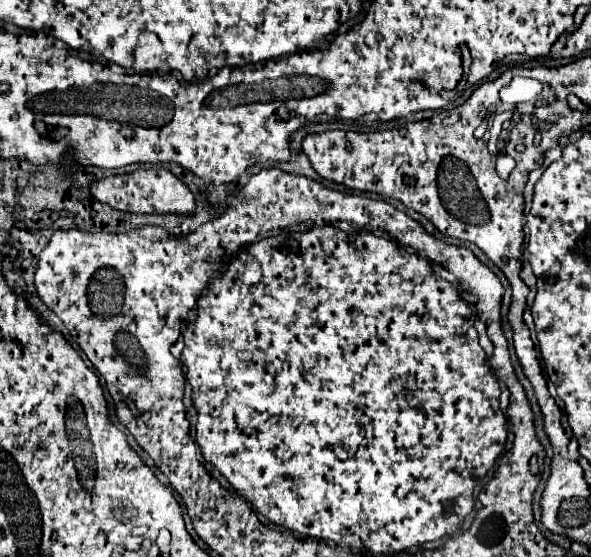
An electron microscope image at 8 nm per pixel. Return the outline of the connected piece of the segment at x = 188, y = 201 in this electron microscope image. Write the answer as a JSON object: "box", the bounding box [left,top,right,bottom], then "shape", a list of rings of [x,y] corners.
{"box":[91,169,195,215],"shape":[[[139,169],[127,175],[117,175],[109,179],[95,181],[91,185],[93,197],[101,203],[125,211],[125,213],[137,213],[137,215],[151,215],[151,213],[173,213],[173,215],[195,215],[195,197],[189,191],[189,187],[177,179],[167,169]]]}

